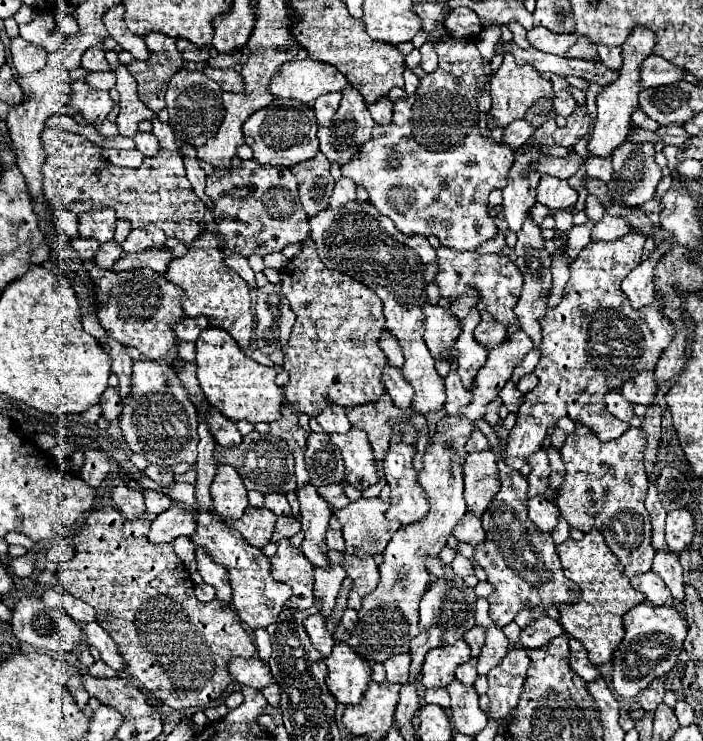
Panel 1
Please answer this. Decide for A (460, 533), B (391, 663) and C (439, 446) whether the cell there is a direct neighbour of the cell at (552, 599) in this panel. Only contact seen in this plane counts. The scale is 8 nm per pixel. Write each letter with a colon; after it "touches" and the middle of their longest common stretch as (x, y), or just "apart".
A: touches (484, 533)
B: apart
C: touches (475, 421)

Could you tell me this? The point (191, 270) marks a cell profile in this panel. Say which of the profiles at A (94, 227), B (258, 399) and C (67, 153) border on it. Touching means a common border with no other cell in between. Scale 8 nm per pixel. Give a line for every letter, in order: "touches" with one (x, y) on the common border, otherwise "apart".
A: apart
B: touches (230, 335)
C: touches (196, 237)

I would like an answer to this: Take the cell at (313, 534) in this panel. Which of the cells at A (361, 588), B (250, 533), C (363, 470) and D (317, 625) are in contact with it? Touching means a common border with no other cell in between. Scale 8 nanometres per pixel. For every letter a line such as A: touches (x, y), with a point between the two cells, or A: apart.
A: touches (327, 557)
B: apart
C: apart
D: apart

